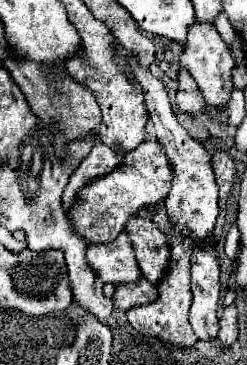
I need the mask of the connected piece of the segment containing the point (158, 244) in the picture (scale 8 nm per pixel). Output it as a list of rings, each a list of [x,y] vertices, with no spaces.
[[[140,216],[130,220],[126,232],[132,240],[142,276],[152,284],[158,284],[170,264],[170,238],[162,234],[152,220],[144,220]]]

